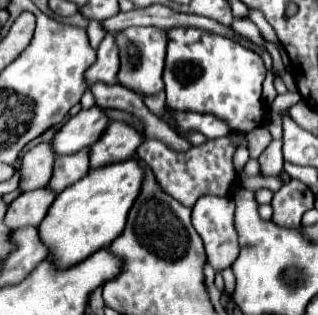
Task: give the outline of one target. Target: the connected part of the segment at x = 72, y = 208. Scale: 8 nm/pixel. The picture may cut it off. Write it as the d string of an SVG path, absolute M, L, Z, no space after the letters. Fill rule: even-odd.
M130 158L114 166L102 166L102 170L90 170L84 178L62 190L38 226L40 240L50 250L48 260L56 268L76 266L96 250L106 248L124 230L128 210L138 196L142 178L144 172L140 164Z

